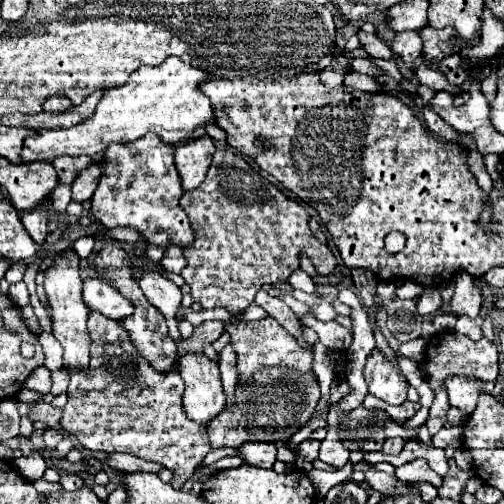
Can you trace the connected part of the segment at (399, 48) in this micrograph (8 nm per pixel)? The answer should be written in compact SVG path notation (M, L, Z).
M400 32L392 42L392 52L398 54L406 64L414 64L422 56L422 38L418 32Z

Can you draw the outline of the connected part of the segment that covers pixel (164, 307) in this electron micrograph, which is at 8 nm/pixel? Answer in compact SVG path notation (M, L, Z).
M144 272L142 280L140 280L140 288L144 292L144 296L148 298L150 304L154 304L166 318L168 322L168 334L172 340L180 340L180 330L178 330L178 308L180 308L180 288L170 282L168 278L160 276L158 272Z

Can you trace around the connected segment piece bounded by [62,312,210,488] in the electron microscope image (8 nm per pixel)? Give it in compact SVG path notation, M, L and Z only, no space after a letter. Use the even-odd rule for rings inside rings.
M90 312L88 334L92 338L90 366L88 372L69 371L68 400L62 414L62 430L74 434L78 444L88 450L102 450L108 454L126 452L142 460L154 460L174 470L178 476L172 480L172 486L182 488L182 484L190 478L194 468L198 468L204 456L210 452L210 442L204 426L188 422L188 418L184 418L182 410L184 382L180 374L162 374L162 372L156 374L156 370L152 370L148 362L144 362L144 358L138 360L136 350L132 350L132 342L128 342L128 334L124 334L124 328L120 328L116 320L108 320L102 314Z

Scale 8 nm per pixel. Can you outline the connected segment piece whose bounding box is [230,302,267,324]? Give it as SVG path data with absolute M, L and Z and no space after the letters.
M253 302L250 304L250 306L245 311L245 314L242 315L242 318L237 318L235 321L232 320L233 324L239 324L240 322L247 322L250 320L261 320L262 318L265 318L267 314L265 314L265 311L262 307L260 307L258 304Z

